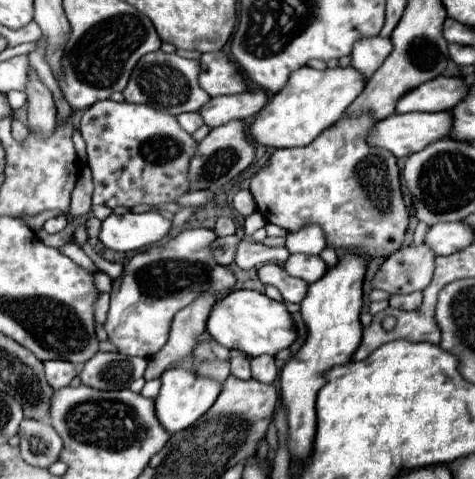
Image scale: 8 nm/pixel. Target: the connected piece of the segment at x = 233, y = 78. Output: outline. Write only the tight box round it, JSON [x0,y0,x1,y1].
[200,51,248,95]

